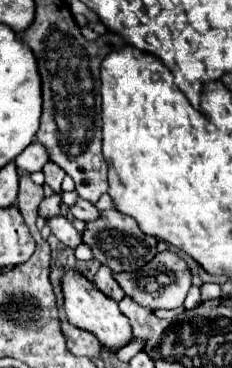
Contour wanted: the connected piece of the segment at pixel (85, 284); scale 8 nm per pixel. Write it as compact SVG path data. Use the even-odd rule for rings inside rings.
M70 268L60 278L60 284L62 284L62 294L64 294L64 312L70 324L96 334L96 338L104 346L108 346L112 352L116 352L120 346L126 346L130 342L132 328L130 328L128 318L120 312L118 302L114 302L112 298L104 298L104 294L94 286L94 282L90 282L78 270Z

